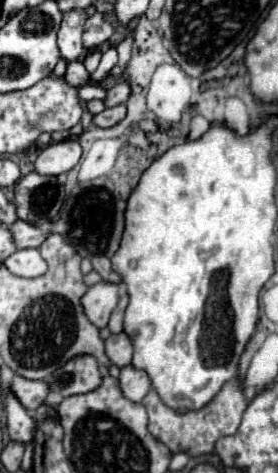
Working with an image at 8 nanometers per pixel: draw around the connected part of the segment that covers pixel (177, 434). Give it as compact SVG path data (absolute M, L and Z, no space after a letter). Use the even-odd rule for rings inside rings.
M231 381L225 383L225 387L219 391L219 395L215 395L205 407L201 407L199 411L185 411L185 413L175 413L171 407L167 407L161 397L157 395L155 389L151 389L147 393L147 397L143 399L143 405L149 413L149 431L161 441L165 443L173 453L179 451L189 451L191 455L203 455L203 453L213 453L215 449L215 441L219 437L225 435L233 435L239 429L243 411L247 409L247 397L245 397L245 387L239 381ZM211 435L213 435L213 443L211 443Z

